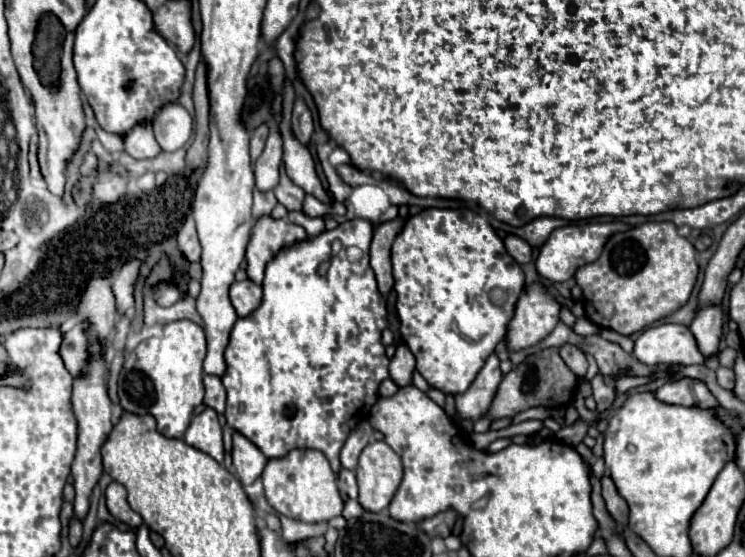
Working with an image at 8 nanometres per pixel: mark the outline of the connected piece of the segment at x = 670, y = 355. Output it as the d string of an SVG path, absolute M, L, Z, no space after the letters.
M677 323L645 329L635 341L633 355L647 365L695 365L705 361L691 329Z

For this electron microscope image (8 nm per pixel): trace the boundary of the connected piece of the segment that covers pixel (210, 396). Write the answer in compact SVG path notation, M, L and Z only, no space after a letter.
M205 375L203 383L205 383L203 403L221 415L225 411L225 387L221 385L221 379L217 379L215 375Z

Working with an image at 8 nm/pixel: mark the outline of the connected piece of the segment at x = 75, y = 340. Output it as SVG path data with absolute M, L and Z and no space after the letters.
M79 321L71 331L63 333L61 343L61 357L65 361L65 367L73 377L77 377L87 363L87 337L85 337L85 321Z

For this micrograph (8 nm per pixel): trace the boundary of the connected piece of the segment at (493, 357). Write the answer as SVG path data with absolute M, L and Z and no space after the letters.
M491 353L485 367L479 371L475 381L471 383L469 391L455 395L455 407L461 417L475 421L487 413L487 409L493 401L493 395L503 379L499 363L501 361L499 361L497 353Z

